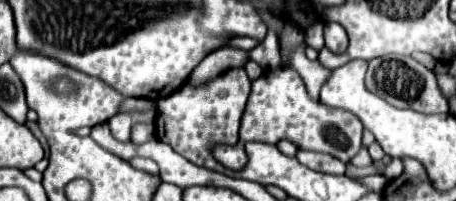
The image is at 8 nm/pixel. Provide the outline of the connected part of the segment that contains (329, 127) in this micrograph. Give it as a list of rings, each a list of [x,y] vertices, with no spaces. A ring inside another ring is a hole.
[[[287,21],[281,31],[281,65],[277,69],[267,69],[259,79],[253,81],[253,89],[249,95],[249,105],[243,115],[241,123],[241,141],[263,141],[263,143],[277,143],[281,139],[289,139],[299,149],[323,151],[329,153],[345,163],[351,161],[361,151],[361,135],[363,125],[361,121],[341,109],[325,107],[323,103],[311,101],[305,91],[303,79],[288,62],[290,51],[304,42],[304,33],[293,21]]]

